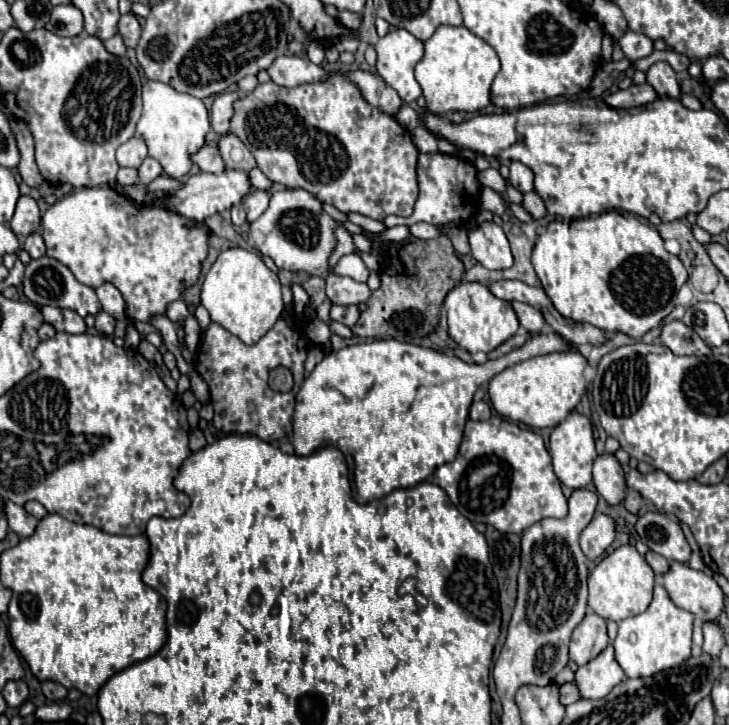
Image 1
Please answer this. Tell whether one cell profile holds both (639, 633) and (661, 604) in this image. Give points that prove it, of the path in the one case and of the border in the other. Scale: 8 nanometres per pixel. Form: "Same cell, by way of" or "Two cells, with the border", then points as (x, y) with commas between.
Same cell, by way of (655, 618)

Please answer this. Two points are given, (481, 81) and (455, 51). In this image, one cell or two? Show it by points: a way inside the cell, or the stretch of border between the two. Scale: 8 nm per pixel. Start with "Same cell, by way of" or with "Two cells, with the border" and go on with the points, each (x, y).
Same cell, by way of (474, 87)

